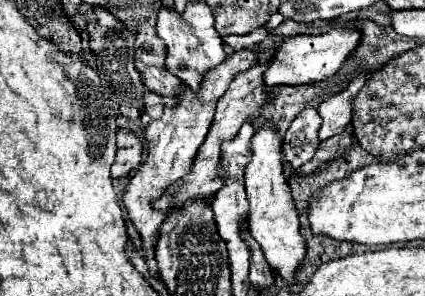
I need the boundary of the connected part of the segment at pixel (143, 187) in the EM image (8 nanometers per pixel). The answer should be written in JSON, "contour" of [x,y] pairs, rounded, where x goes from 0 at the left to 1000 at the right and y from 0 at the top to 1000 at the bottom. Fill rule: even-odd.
{"contour":[[[593,169],[551,176],[546,189],[536,189],[536,203],[527,216],[518,216],[518,230],[504,230],[499,243],[489,243],[489,257],[480,257],[480,284],[466,318],[452,318],[447,304],[438,304],[438,318],[424,331],[419,358],[391,365],[386,392],[376,405],[353,412],[344,432],[339,466],[344,466],[348,520],[344,520],[344,541],[325,561],[325,581],[315,581],[301,601],[301,635],[292,649],[292,696],[301,703],[306,743],[315,750],[320,777],[334,797],[339,872],[362,932],[372,932],[372,905],[367,905],[367,878],[362,878],[362,824],[367,824],[372,777],[376,777],[381,750],[395,736],[395,723],[367,716],[358,703],[358,676],[376,669],[395,628],[405,628],[414,608],[424,608],[428,595],[438,595],[447,581],[456,527],[461,527],[471,486],[480,480],[480,466],[494,439],[494,419],[504,405],[504,372],[508,372],[513,331],[536,304],[536,291],[555,250],[593,230],[598,216],[602,216],[602,182]]]}

